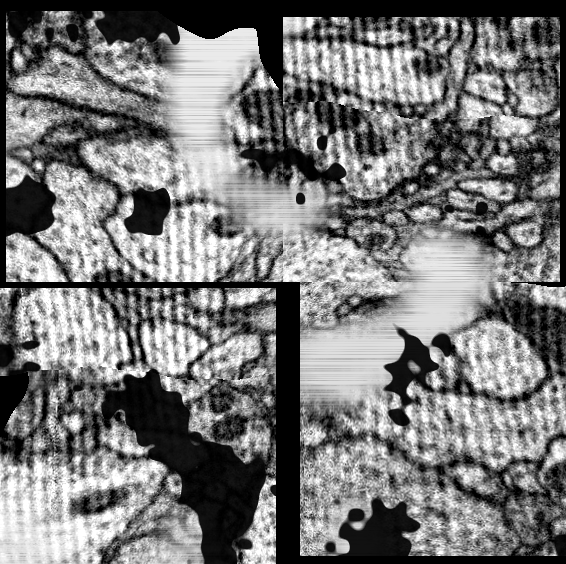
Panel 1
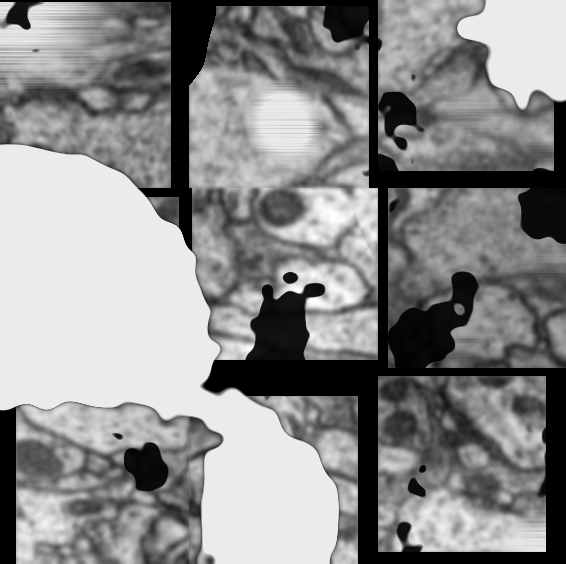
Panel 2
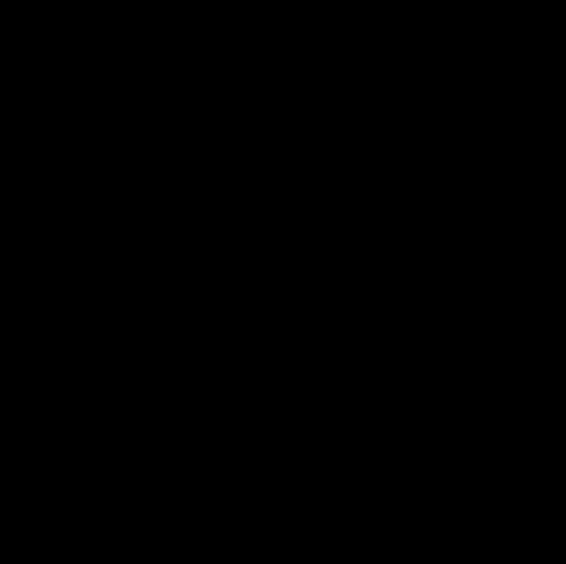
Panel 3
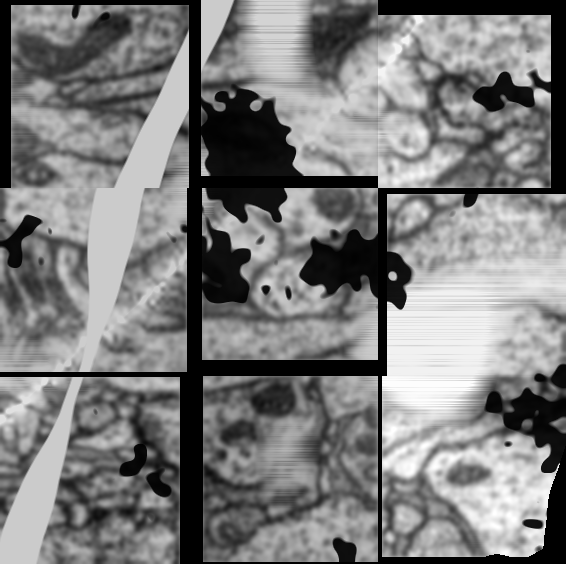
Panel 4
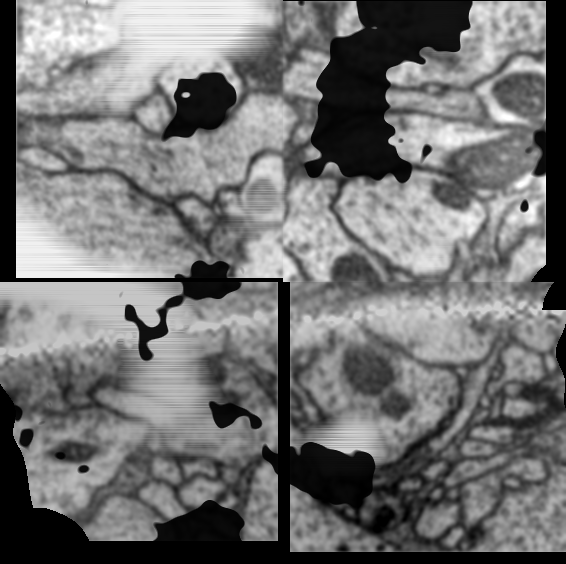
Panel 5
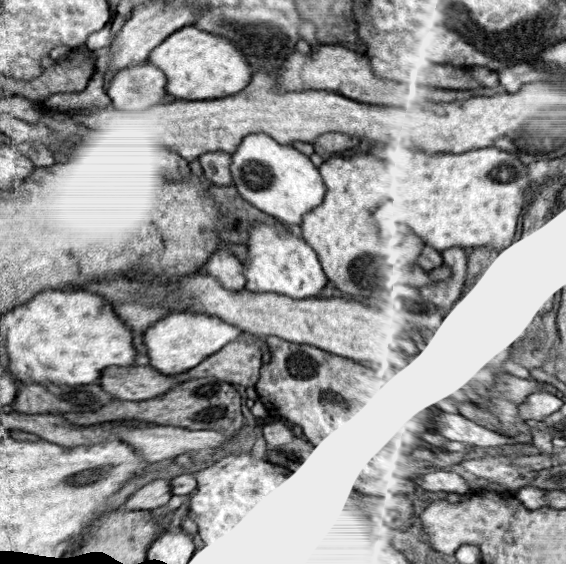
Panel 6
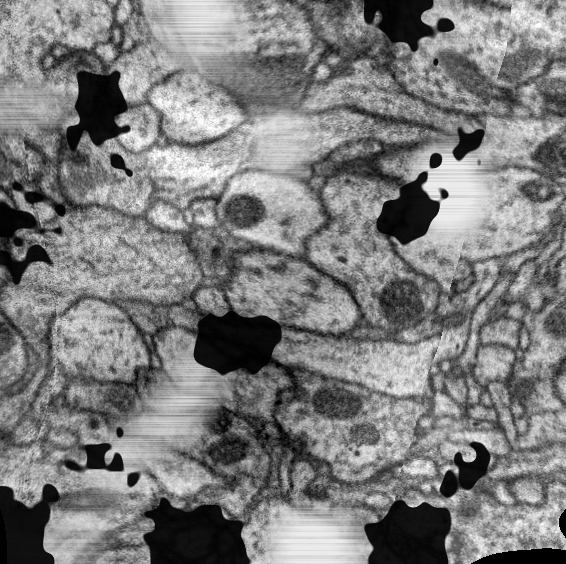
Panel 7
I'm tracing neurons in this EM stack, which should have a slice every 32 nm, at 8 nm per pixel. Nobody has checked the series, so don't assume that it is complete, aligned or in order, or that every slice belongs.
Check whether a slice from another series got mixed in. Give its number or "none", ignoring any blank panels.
none

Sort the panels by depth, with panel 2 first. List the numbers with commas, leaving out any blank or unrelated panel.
2, 6, 4, 7, 1, 5

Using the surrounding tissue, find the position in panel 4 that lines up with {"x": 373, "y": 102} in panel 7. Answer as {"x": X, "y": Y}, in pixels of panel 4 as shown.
{"x": 233, "y": 71}

